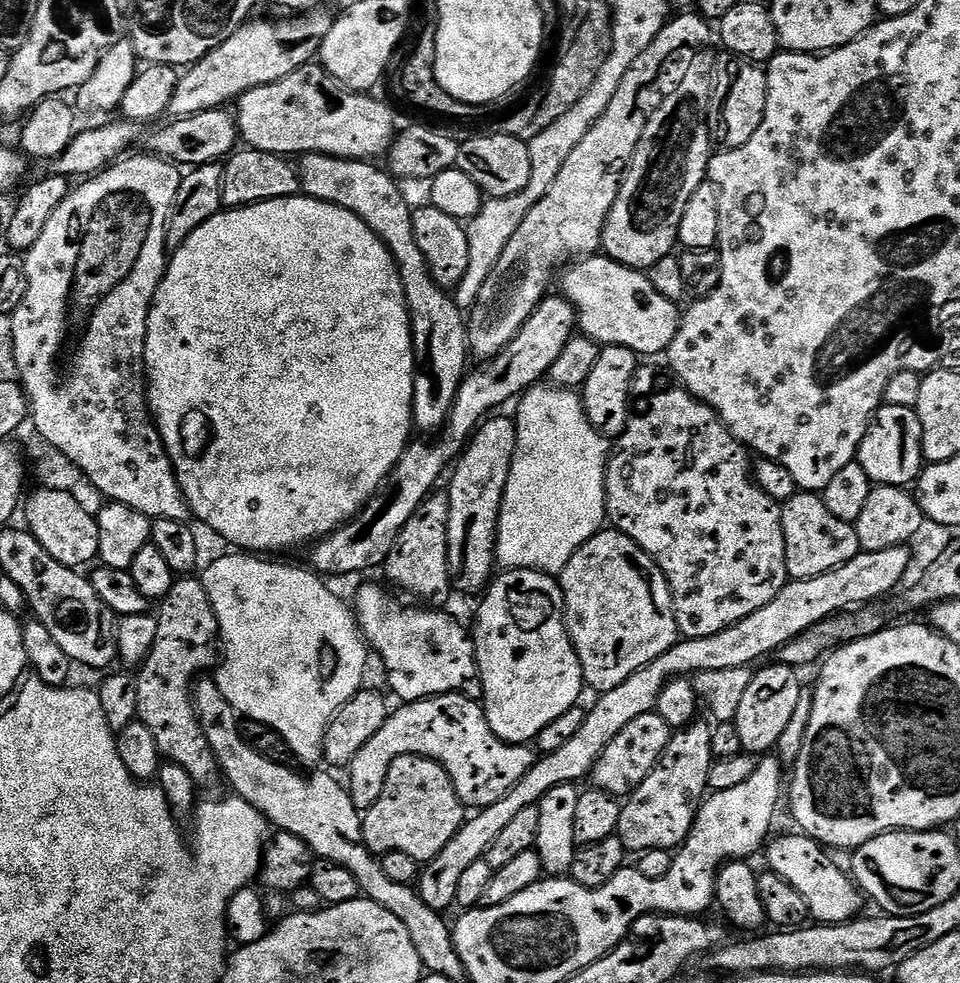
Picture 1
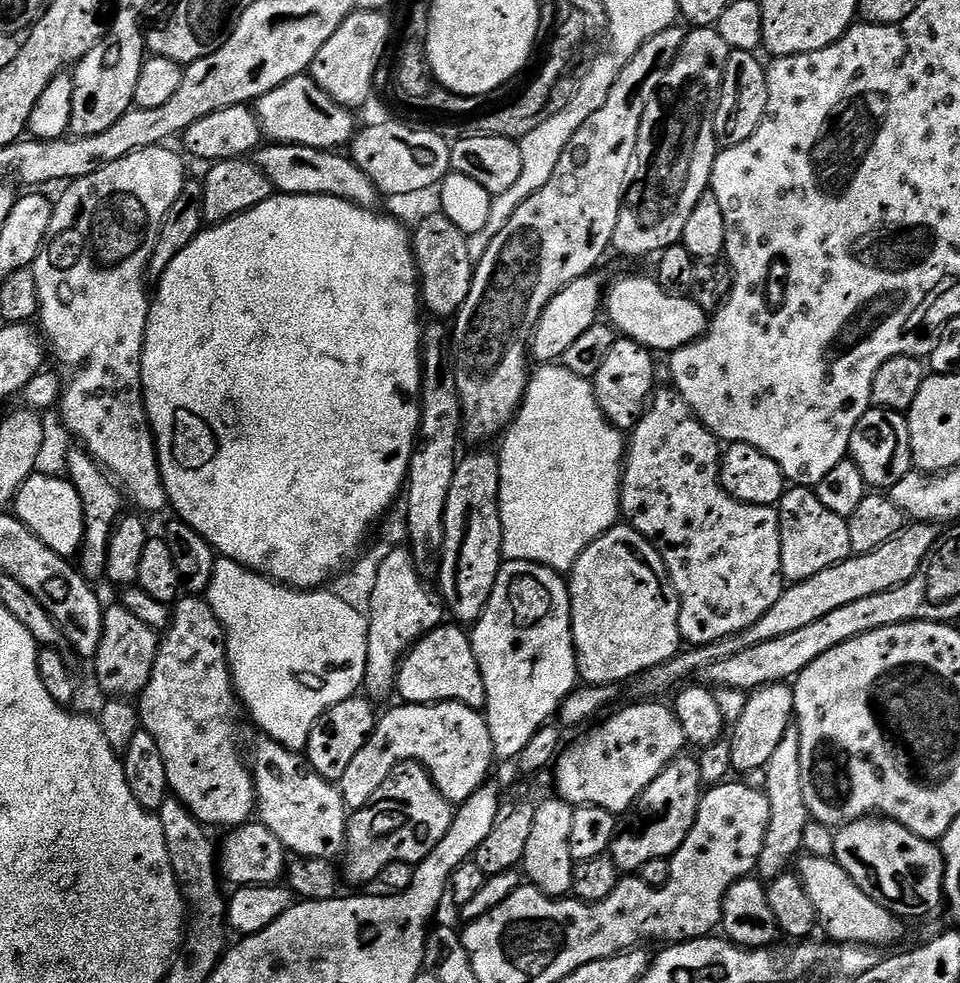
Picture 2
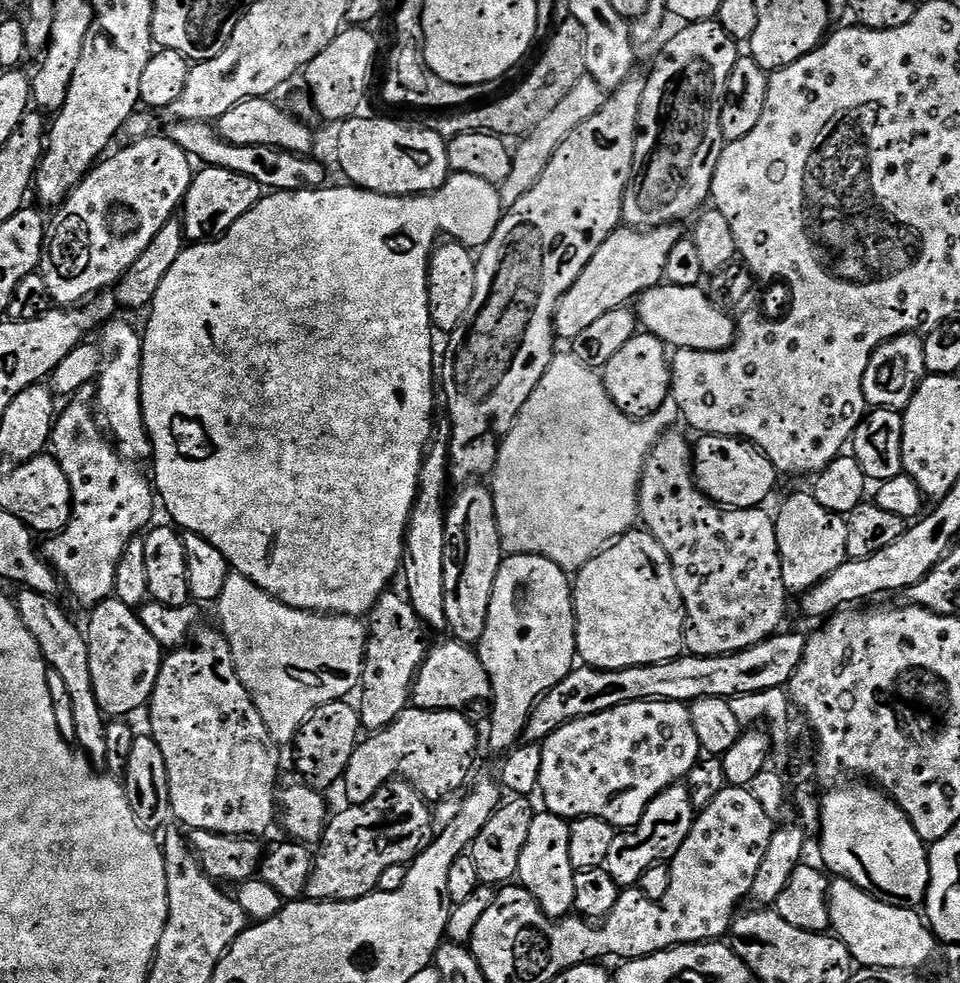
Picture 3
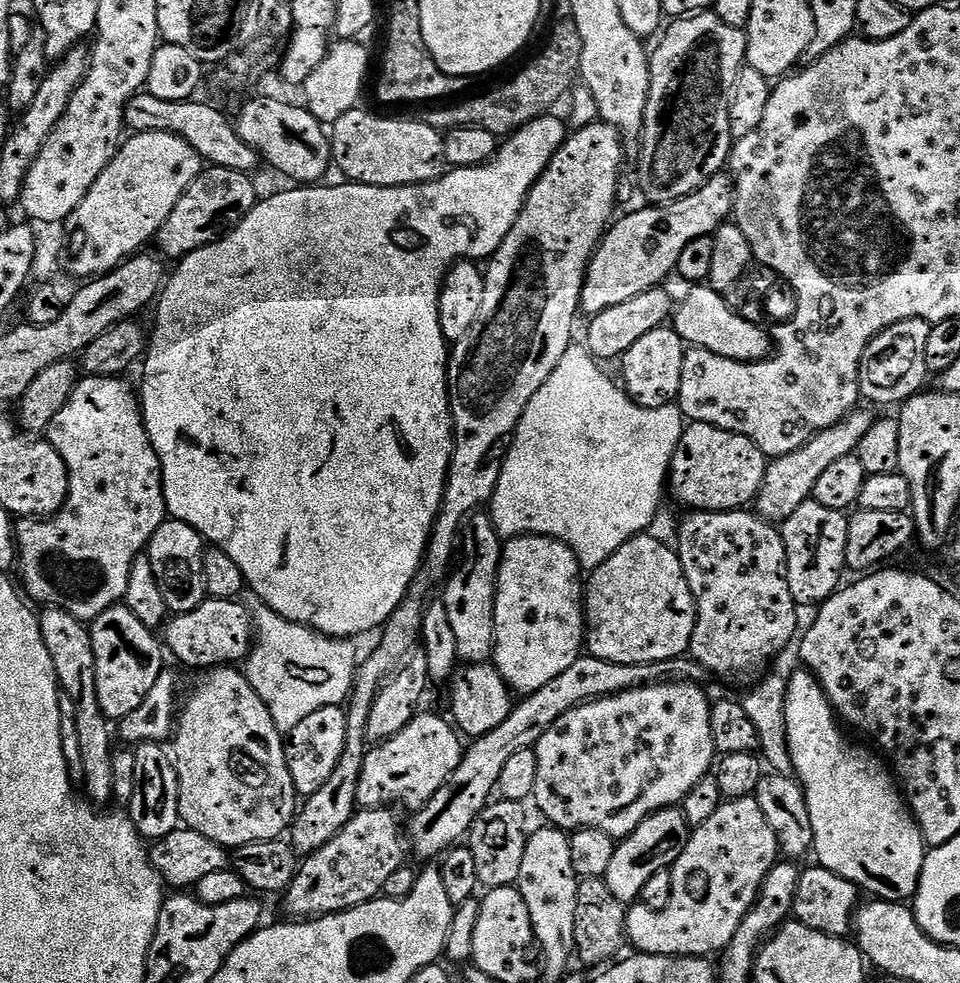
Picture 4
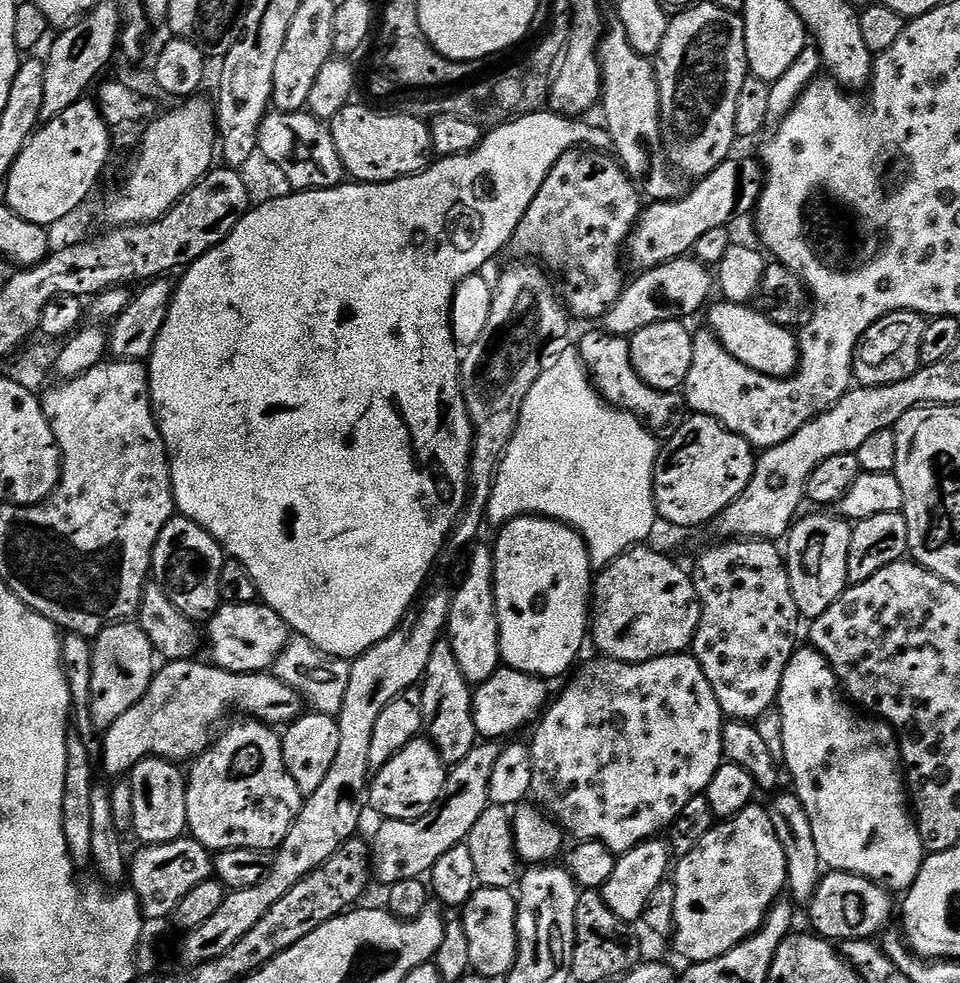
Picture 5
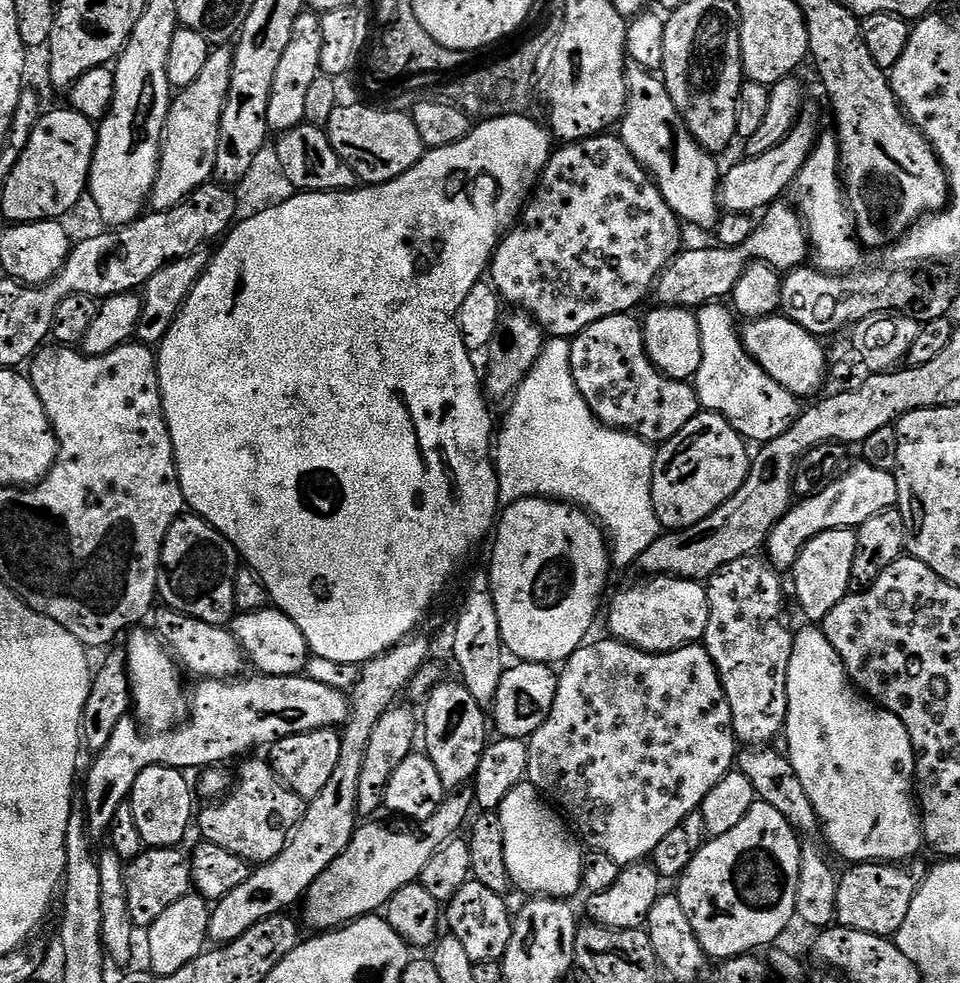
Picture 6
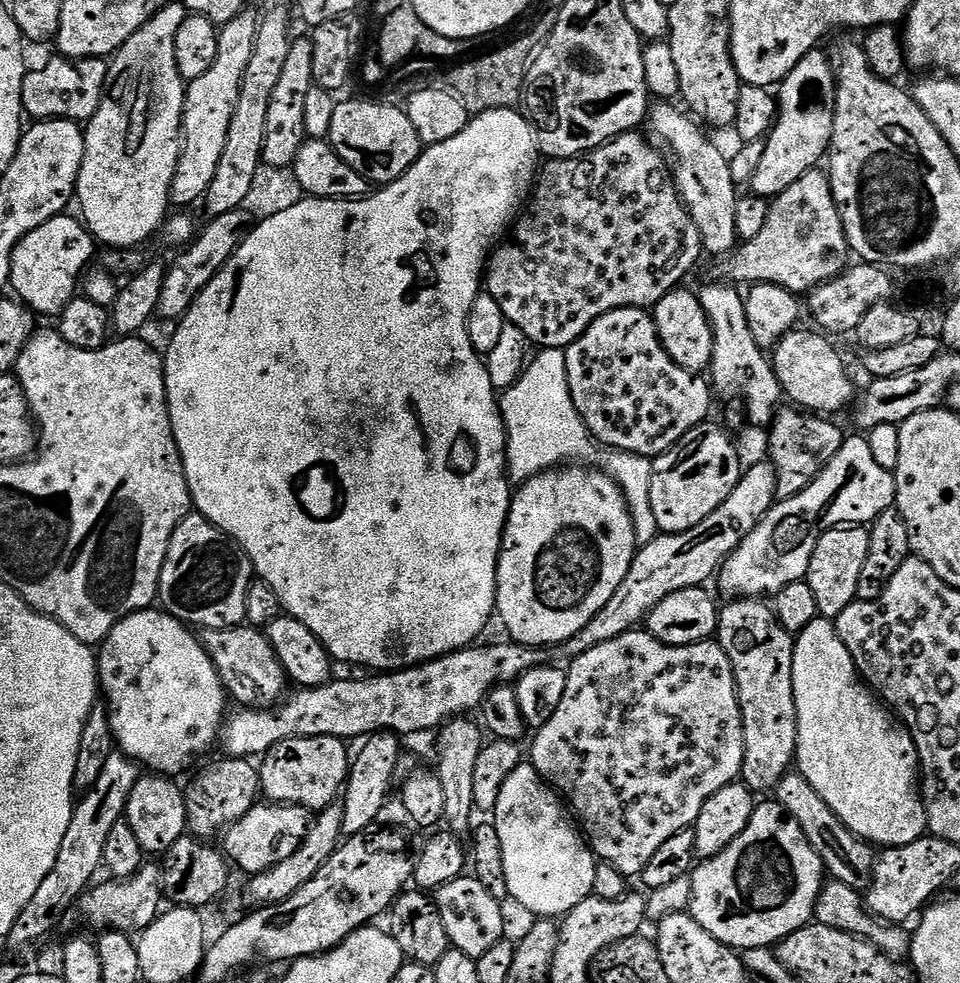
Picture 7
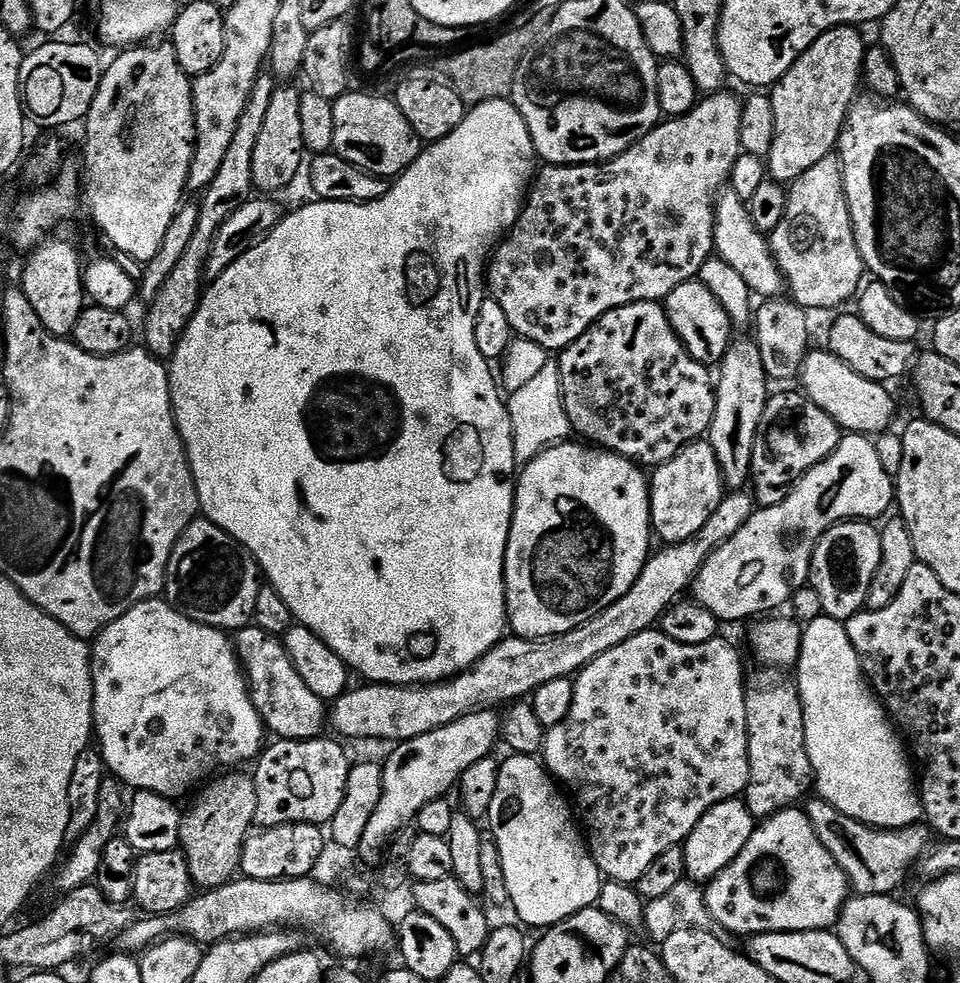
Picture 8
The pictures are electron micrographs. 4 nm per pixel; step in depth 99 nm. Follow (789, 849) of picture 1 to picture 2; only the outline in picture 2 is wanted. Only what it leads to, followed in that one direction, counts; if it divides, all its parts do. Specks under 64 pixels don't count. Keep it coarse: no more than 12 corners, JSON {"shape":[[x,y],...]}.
{"shape":[[801,855],[819,927],[838,944],[885,946],[905,921],[835,859]]}

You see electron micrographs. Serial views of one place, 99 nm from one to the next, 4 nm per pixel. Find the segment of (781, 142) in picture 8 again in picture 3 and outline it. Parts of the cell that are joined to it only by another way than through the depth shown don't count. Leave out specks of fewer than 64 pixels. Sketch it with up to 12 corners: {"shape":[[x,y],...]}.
{"shape":[[676,224],[615,228],[556,308],[571,342],[656,288]]}

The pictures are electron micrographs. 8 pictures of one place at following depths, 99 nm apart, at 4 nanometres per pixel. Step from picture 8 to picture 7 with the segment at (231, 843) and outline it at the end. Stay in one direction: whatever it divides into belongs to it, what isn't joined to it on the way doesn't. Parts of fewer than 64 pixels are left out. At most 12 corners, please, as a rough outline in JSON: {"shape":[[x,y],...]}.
{"shape":[[243,757],[202,769],[185,787],[195,839],[232,827],[260,796]]}

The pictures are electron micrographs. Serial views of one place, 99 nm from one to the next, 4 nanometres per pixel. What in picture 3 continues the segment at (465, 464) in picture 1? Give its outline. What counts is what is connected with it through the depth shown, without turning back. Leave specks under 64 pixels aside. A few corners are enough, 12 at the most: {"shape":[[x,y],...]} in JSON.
{"shape":[[491,487],[446,512],[446,618],[479,645],[506,553]]}

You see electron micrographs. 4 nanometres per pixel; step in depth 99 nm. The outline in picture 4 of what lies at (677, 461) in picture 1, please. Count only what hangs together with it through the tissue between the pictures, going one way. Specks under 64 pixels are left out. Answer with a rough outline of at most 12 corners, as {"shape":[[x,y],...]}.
{"shape":[[692,510],[691,659],[752,676],[798,636],[781,529]]}

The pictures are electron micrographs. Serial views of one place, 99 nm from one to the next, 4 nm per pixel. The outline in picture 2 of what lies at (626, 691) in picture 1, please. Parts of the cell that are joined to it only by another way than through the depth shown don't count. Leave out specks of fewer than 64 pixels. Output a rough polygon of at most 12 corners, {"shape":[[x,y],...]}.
{"shape":[[909,523],[886,546],[785,587],[747,632],[681,650],[643,673],[648,692],[749,644],[794,634],[858,598],[910,582],[937,529]]}

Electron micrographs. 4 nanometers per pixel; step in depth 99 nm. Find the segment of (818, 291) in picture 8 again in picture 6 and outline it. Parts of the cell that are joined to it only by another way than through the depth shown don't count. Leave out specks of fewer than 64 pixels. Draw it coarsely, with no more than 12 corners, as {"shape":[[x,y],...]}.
{"shape":[[791,203],[769,204],[737,248],[684,252],[656,284],[657,305],[731,297],[749,264],[781,274],[809,259]]}

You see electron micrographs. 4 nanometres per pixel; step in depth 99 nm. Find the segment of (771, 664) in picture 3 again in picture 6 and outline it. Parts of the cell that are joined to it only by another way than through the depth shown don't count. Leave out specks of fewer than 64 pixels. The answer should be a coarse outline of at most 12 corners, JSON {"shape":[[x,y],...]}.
{"shape":[[464,786],[417,832],[364,822],[304,895],[331,932],[379,913],[474,812]]}

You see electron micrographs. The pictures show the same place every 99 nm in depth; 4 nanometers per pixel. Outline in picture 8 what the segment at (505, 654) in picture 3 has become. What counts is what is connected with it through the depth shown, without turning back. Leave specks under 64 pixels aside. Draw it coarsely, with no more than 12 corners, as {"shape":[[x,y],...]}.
{"shape":[[584,442],[518,472],[511,631],[566,634],[653,547],[645,469]]}

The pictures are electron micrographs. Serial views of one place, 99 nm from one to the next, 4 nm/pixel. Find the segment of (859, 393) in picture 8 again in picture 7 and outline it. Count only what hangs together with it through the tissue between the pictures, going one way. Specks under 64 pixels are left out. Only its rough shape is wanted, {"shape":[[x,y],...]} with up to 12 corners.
{"shape":[[819,331],[771,353],[780,391],[812,414],[851,405],[844,360]]}

